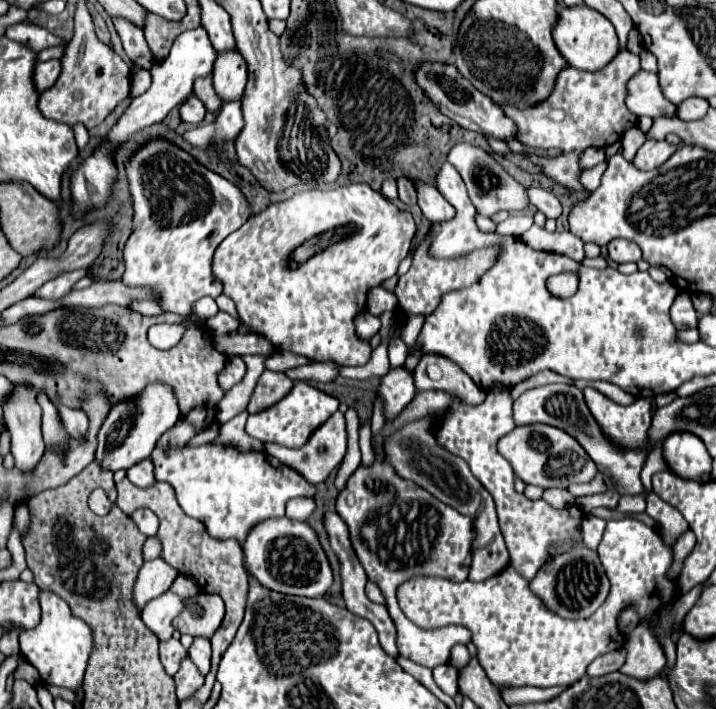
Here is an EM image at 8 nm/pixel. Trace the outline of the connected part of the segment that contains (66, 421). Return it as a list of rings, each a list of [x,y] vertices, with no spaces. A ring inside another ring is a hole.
[[[55,404],[55,406],[57,406],[57,412],[59,412],[59,418],[61,418],[61,424],[63,424],[65,432],[69,432],[71,436],[77,436],[77,438],[87,432],[89,420],[81,410],[67,408],[63,404]]]

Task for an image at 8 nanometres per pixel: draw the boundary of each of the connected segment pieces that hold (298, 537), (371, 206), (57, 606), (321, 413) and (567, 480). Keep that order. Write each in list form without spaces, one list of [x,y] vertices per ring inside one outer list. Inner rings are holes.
[[[267,518],[249,530],[243,546],[245,568],[261,586],[273,592],[291,596],[323,596],[333,584],[333,572],[327,556],[317,540],[315,530],[307,522],[293,522],[289,518]]]
[[[369,184],[315,188],[267,206],[229,234],[215,250],[213,274],[223,282],[223,294],[235,302],[239,322],[247,326],[249,334],[267,338],[275,350],[289,350],[315,362],[331,360],[341,366],[363,366],[369,361],[372,348],[355,334],[353,318],[363,312],[367,292],[397,274],[397,266],[409,254],[415,232],[413,216],[385,200]],[[305,244],[311,248],[311,256],[299,262],[297,252]]]
[[[41,590],[41,622],[37,628],[19,634],[19,646],[25,660],[31,662],[33,668],[37,668],[45,684],[75,690],[83,682],[87,660],[93,650],[91,636],[93,634],[89,626],[81,618],[75,618],[71,614],[65,600],[61,600],[57,594],[49,590]]]
[[[295,382],[291,392],[281,402],[277,402],[271,408],[265,408],[257,414],[249,414],[245,432],[251,438],[257,438],[261,442],[277,442],[277,444],[283,444],[289,448],[297,448],[297,446],[303,446],[309,440],[309,436],[313,434],[313,430],[317,430],[337,408],[339,408],[337,398],[309,386],[307,382]]]
[[[534,424],[529,426],[517,426],[509,434],[505,434],[499,440],[499,454],[507,458],[513,466],[513,472],[517,478],[521,478],[525,484],[541,486],[541,488],[567,488],[569,484],[577,482],[589,482],[597,474],[597,466],[587,452],[579,446],[575,438],[571,438],[564,429],[553,428],[548,424]],[[576,451],[578,460],[570,462],[570,455]]]

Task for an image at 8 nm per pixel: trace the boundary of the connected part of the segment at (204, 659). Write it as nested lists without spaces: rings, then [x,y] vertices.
[[[193,638],[193,644],[189,648],[189,658],[195,662],[201,674],[209,672],[211,664],[211,644],[207,638]]]

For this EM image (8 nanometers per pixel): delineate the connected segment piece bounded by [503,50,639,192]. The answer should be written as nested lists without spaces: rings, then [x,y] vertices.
[[[619,50],[617,58],[605,66],[605,70],[583,72],[577,68],[563,68],[557,76],[555,88],[545,102],[529,106],[529,110],[517,110],[513,106],[503,106],[507,118],[517,126],[517,140],[529,148],[559,148],[561,156],[541,156],[541,154],[523,154],[531,164],[541,168],[541,174],[549,180],[561,178],[567,184],[559,184],[567,190],[583,190],[579,184],[579,156],[587,148],[605,148],[621,140],[623,132],[637,124],[637,116],[631,114],[625,106],[627,82],[639,70],[639,56]]]

